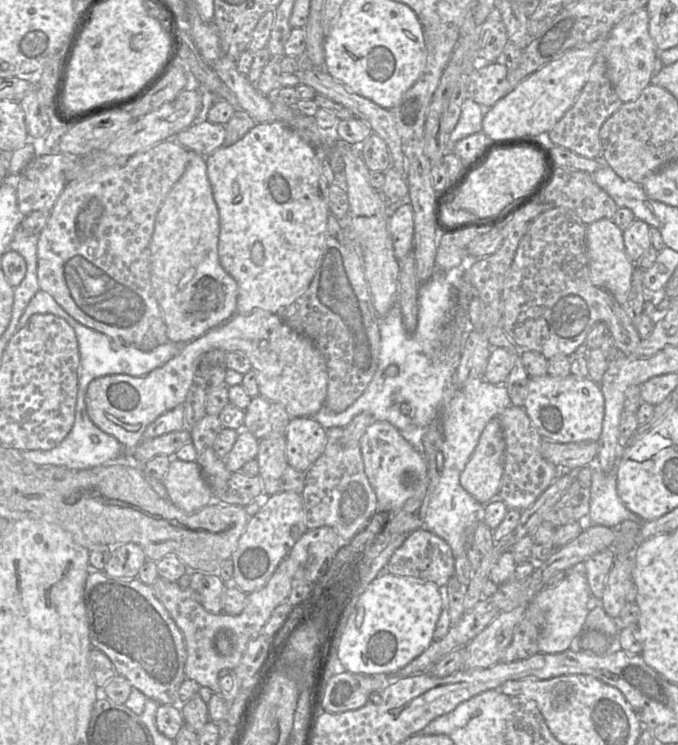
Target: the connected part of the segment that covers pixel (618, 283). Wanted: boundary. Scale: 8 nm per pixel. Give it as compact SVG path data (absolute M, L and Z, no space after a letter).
M602 218L587 225L586 248L589 276L592 284L610 292L620 305L628 297L632 285L632 275L635 268L626 252L623 231L608 218Z

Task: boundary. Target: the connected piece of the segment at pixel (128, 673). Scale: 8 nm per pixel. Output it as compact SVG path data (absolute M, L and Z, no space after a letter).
M90 570L85 582L85 604L92 648L102 651L113 663L117 675L124 677L133 688L158 704L172 705L186 679L187 650L184 636L175 621L156 597L151 585L134 578L113 578L104 571Z

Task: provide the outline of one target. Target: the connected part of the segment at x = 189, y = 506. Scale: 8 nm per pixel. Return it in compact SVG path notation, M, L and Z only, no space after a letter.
M172 458L162 482L168 499L185 512L195 512L214 501L213 490L196 461Z

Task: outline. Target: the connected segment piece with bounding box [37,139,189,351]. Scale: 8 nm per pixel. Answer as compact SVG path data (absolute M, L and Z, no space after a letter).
M167 139L143 152L131 156L122 166L108 167L88 178L70 181L56 200L50 211L49 219L39 234L37 277L40 290L49 293L80 324L107 335L116 345L127 344L141 351L150 351L157 346L171 342L167 337L167 327L152 289L150 278L150 241L159 208L173 185L185 172L188 162L189 150L178 144L174 139Z

